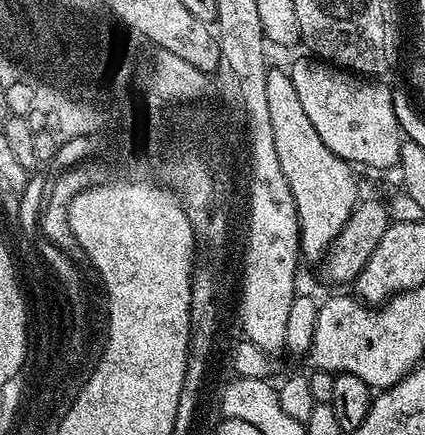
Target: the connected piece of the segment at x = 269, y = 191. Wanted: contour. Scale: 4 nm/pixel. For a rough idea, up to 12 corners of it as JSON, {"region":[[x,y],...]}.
{"region":[[279,153],[247,167],[241,327],[280,352],[301,231]]}

